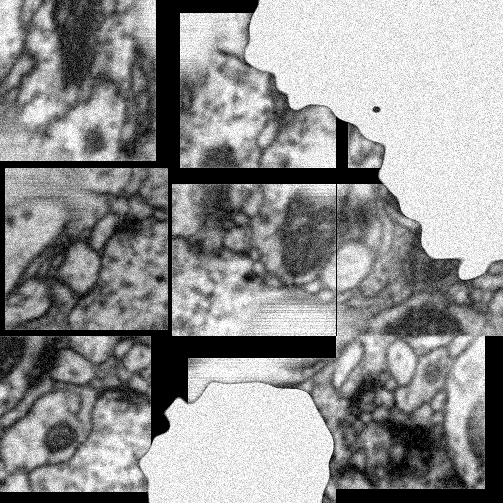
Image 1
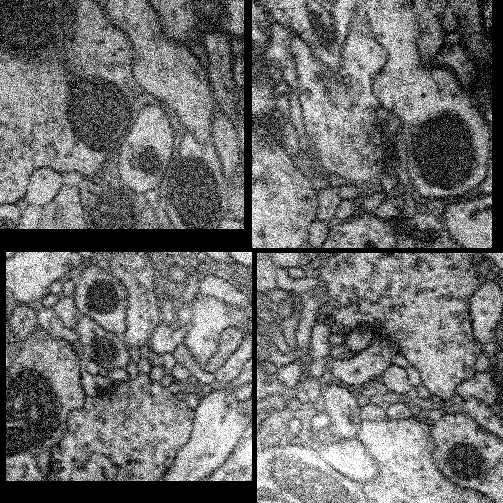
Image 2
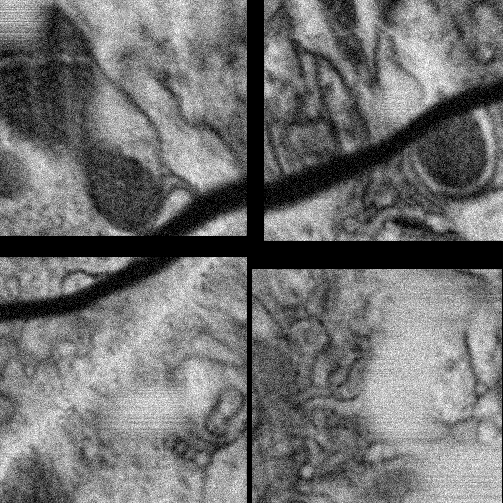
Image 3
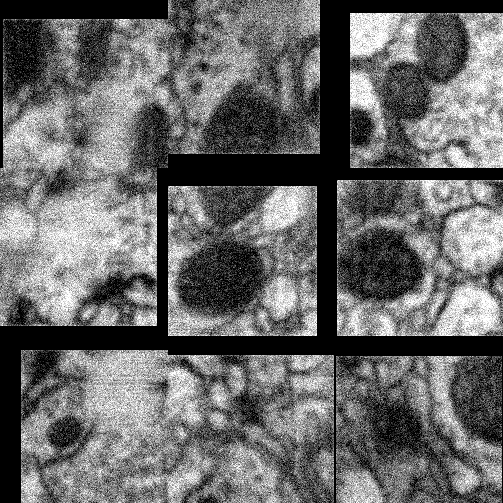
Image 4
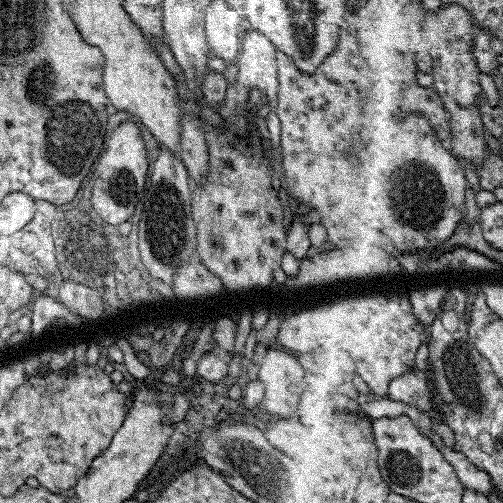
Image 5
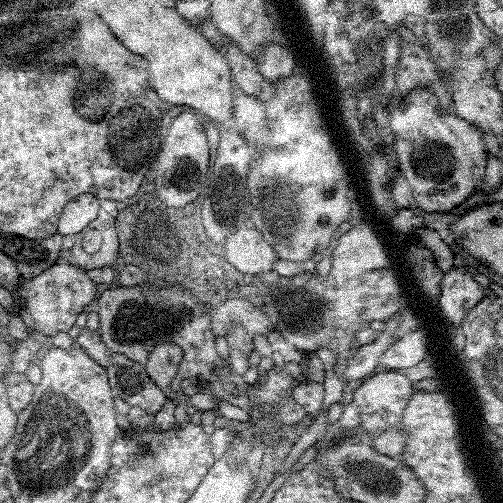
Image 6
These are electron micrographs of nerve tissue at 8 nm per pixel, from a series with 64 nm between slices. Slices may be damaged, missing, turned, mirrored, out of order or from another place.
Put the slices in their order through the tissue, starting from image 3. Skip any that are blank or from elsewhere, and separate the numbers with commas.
3, 2, 5, 6, 1, 4

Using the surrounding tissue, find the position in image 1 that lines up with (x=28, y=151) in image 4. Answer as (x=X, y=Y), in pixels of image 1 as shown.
(x=71, y=156)

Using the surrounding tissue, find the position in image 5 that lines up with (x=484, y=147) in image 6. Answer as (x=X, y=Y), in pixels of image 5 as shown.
(x=466, y=191)

